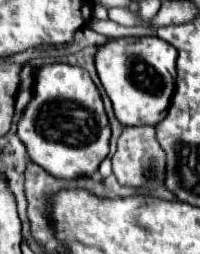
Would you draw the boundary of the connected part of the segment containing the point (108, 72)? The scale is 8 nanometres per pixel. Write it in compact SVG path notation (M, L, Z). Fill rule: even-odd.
M121 37L99 47L95 55L97 73L113 103L115 117L123 125L157 125L165 119L175 91L175 59L177 51L159 37Z

